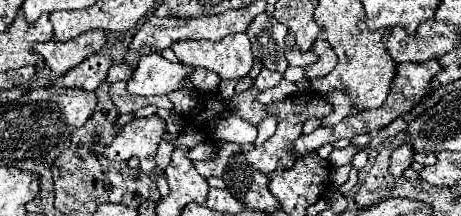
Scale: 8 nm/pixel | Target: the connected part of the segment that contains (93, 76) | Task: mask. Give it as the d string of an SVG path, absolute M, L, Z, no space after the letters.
M92 54L84 62L80 62L76 68L70 68L64 76L52 82L52 86L60 88L86 88L86 90L96 90L108 76L108 70L112 66L110 56L102 54Z

